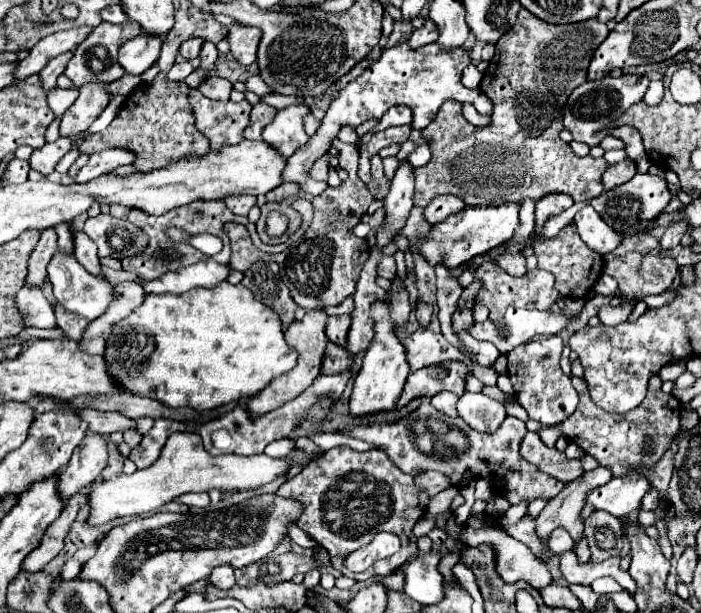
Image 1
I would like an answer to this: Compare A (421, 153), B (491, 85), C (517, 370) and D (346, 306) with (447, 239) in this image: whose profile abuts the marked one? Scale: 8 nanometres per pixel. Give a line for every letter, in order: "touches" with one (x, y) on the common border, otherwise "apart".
A: apart
B: touches (493, 205)
C: apart
D: apart

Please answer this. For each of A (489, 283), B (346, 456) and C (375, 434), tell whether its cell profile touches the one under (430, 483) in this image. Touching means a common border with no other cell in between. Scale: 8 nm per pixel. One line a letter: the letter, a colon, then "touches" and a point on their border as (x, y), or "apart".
A: apart
B: touches (418, 488)
C: touches (438, 471)

